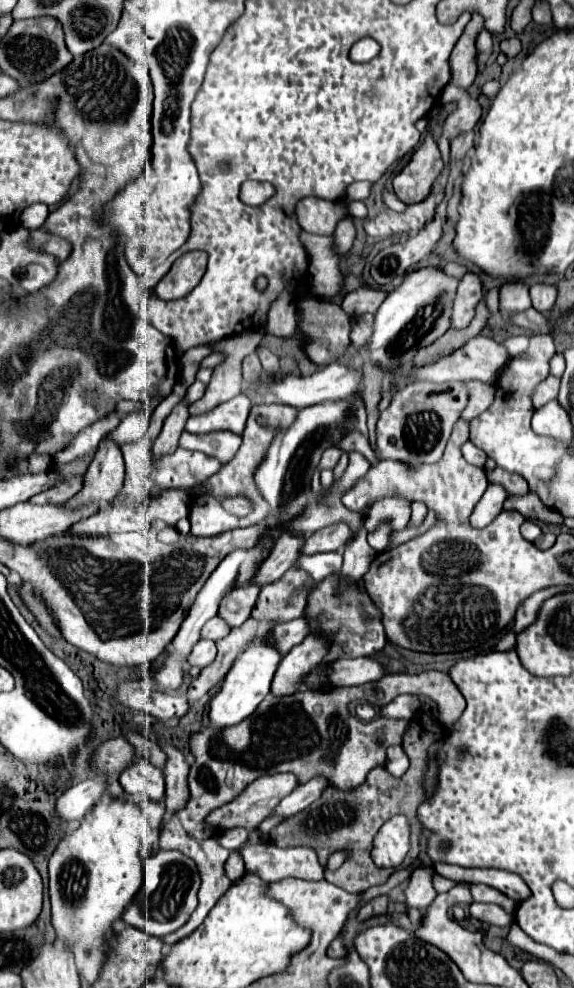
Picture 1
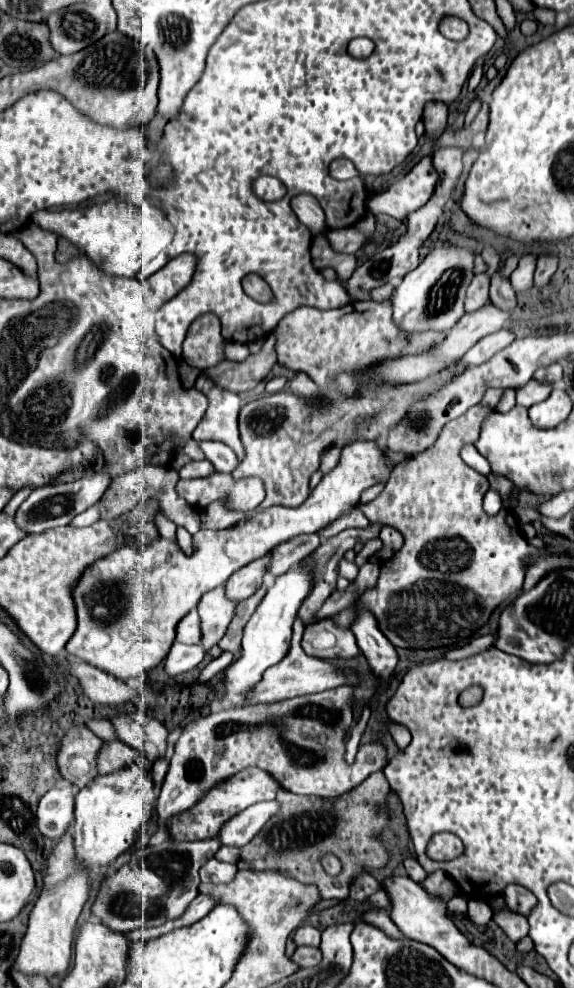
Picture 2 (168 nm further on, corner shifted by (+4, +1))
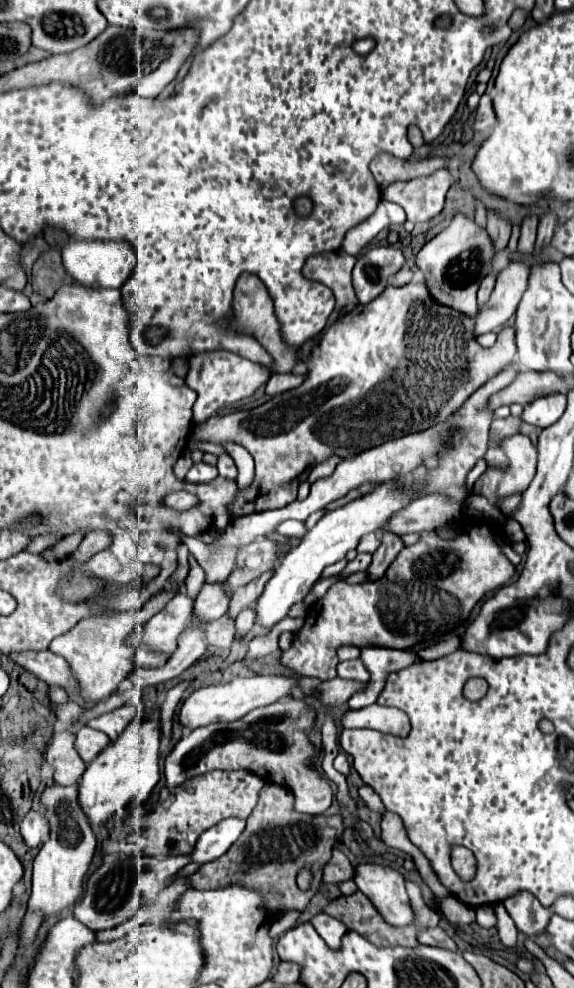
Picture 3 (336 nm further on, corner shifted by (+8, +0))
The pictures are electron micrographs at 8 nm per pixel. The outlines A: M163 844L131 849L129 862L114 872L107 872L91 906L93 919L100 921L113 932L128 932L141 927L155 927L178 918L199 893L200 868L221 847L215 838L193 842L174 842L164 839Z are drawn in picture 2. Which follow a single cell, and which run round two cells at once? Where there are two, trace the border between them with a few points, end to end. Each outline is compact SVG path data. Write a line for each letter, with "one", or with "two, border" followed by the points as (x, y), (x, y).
A: one

